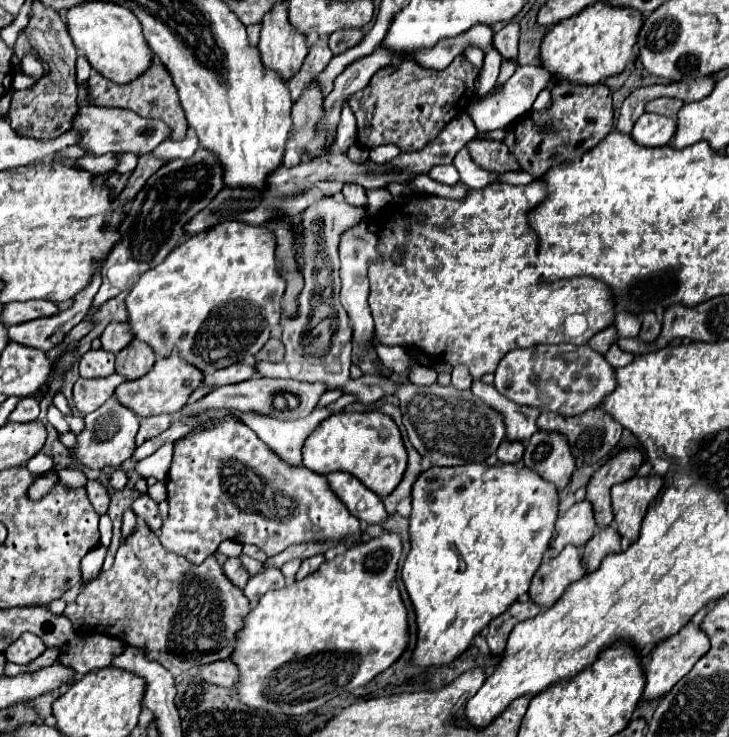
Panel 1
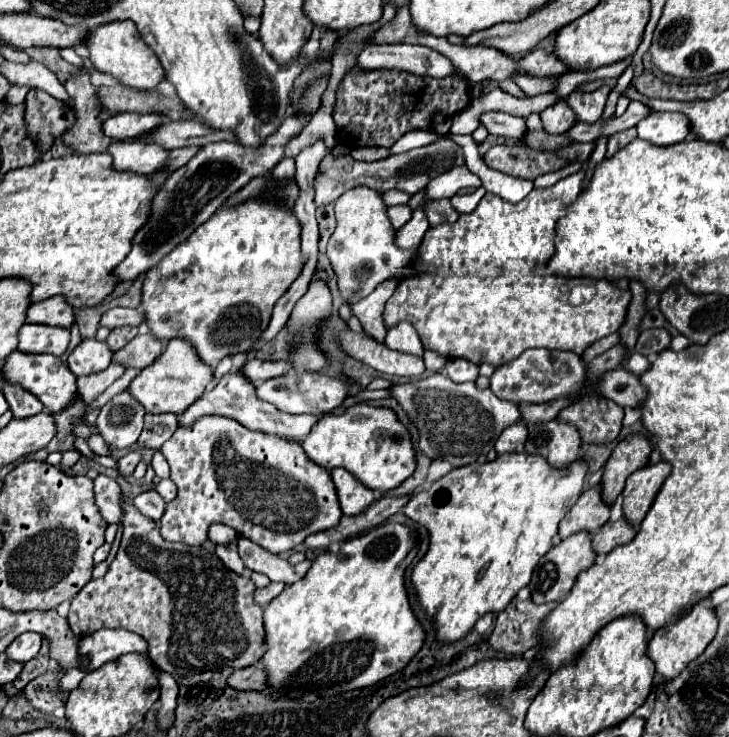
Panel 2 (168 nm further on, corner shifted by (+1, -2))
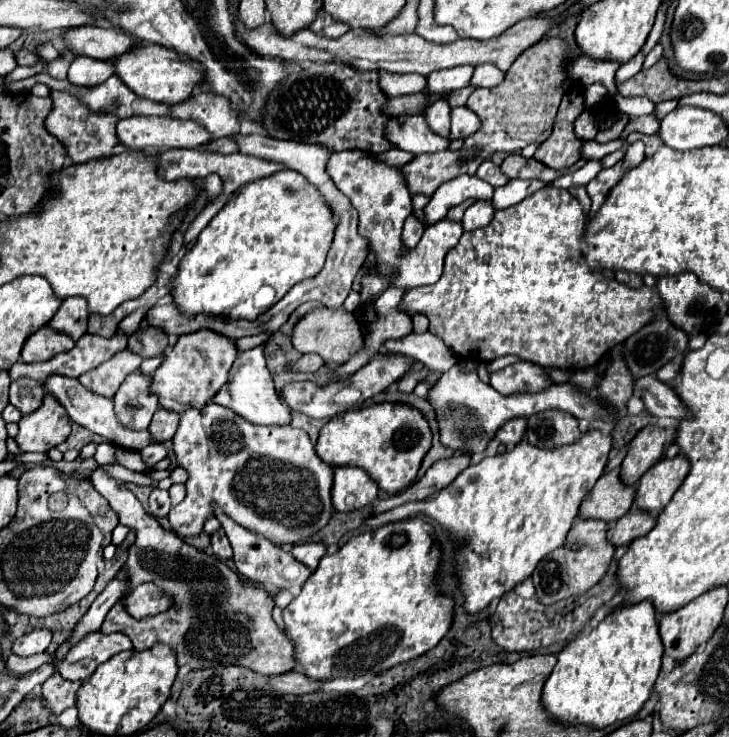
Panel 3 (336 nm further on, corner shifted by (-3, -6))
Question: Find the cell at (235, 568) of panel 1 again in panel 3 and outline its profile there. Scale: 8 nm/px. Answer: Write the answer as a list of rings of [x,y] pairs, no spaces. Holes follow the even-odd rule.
[[[218,529],[212,537],[212,551],[220,559],[232,559],[232,545],[228,543],[228,537],[224,535],[222,529]]]

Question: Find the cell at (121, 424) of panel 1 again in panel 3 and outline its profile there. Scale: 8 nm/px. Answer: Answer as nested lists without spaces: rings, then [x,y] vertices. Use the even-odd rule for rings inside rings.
[[[136,371],[124,379],[118,393],[112,397],[114,411],[122,427],[132,431],[148,429],[150,419],[158,409],[156,397],[148,391],[148,383],[150,377]]]

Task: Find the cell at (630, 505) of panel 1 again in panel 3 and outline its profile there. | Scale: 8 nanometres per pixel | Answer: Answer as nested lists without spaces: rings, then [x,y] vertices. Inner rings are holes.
[[[684,455],[658,461],[636,483],[634,503],[642,511],[656,515],[666,507],[666,503],[672,499],[676,489],[682,485],[684,477],[688,475],[688,469],[690,465]]]

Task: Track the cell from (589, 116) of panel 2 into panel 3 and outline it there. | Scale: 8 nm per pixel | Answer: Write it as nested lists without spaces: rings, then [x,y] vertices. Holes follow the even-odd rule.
[[[638,53],[636,57],[633,57],[628,63],[621,65],[616,72],[615,79],[619,83],[623,83],[633,77],[638,71],[640,71],[640,67],[642,67],[642,63],[644,63],[644,55],[642,53]]]

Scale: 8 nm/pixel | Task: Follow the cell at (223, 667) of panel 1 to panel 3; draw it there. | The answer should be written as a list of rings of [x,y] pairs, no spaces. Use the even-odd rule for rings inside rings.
[[[288,671],[288,673],[280,673],[280,675],[274,675],[274,677],[268,677],[268,683],[274,691],[280,691],[280,693],[312,693],[320,687],[318,681],[312,681],[308,679],[304,673],[300,671]]]

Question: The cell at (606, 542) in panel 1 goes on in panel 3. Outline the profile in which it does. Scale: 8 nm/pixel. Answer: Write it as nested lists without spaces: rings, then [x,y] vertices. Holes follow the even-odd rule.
[[[632,509],[622,519],[618,519],[616,523],[610,525],[610,529],[608,529],[608,541],[614,547],[628,545],[634,539],[646,535],[652,527],[654,527],[654,517],[652,515],[648,515],[648,513],[640,511],[640,509]]]

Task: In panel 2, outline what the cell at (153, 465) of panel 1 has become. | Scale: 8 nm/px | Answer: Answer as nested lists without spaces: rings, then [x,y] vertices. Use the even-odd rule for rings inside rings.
[[[160,451],[152,459],[152,467],[154,467],[154,471],[156,471],[156,475],[160,479],[166,479],[170,475],[170,467],[168,467],[168,463],[166,463],[166,459],[164,459],[164,455]]]

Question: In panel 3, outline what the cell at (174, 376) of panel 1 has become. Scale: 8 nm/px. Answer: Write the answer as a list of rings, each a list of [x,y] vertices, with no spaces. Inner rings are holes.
[[[210,329],[182,335],[172,351],[164,357],[164,363],[152,373],[150,391],[158,397],[158,405],[168,411],[184,413],[186,409],[200,409],[224,387],[236,355],[238,351],[230,339]]]

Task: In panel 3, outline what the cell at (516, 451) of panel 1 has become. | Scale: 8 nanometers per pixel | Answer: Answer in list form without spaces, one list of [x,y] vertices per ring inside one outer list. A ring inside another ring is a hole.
[[[512,419],[504,427],[500,427],[496,437],[500,443],[512,449],[514,445],[518,445],[524,439],[524,431],[526,431],[526,419]]]

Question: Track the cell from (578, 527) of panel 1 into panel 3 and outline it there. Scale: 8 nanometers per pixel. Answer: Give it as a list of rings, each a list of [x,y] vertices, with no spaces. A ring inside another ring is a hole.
[[[620,469],[604,473],[592,491],[584,497],[578,517],[580,519],[598,519],[612,523],[628,513],[634,501],[634,487],[624,487],[620,481]]]

